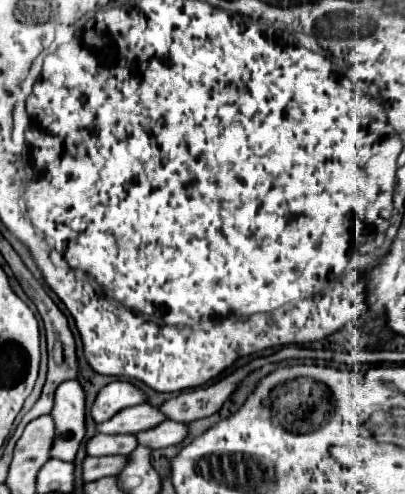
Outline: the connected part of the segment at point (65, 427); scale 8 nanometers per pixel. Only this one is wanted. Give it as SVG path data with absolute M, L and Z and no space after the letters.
M66 380L56 388L54 408L50 416L54 418L54 426L56 426L50 458L72 462L86 430L84 428L84 390L78 384L78 380Z

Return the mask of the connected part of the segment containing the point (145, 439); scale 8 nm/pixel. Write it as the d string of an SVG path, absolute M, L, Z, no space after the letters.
M164 420L150 430L138 432L136 440L142 446L148 446L148 448L154 450L154 448L166 448L166 446L172 446L172 444L180 444L184 440L184 436L186 436L186 424Z

